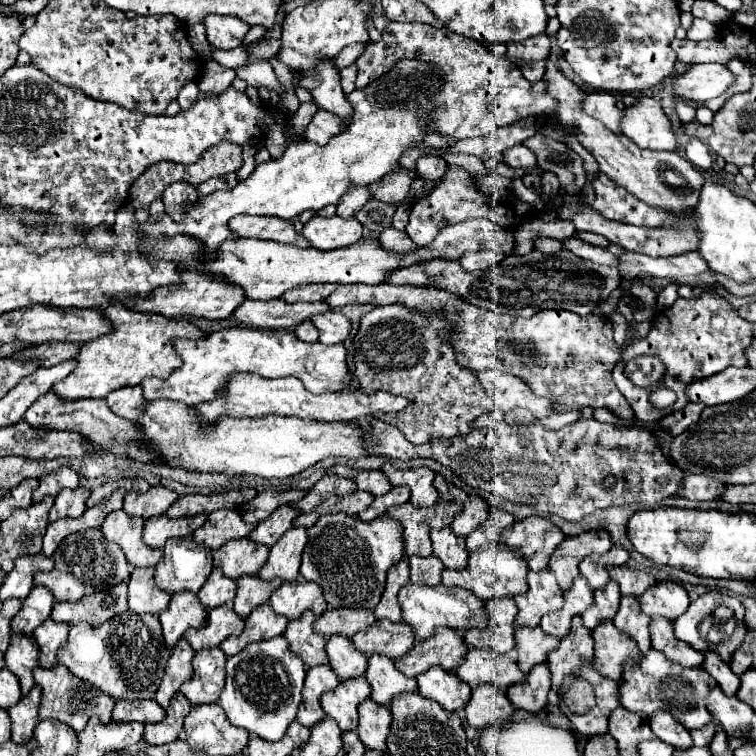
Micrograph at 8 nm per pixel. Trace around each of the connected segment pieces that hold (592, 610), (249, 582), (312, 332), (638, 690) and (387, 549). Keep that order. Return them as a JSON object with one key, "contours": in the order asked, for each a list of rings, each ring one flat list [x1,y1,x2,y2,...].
{"contours":[[[609,581,603,589,595,591,595,603,589,607,581,617,583,625,587,629,595,629,597,625,611,621,615,617,615,611,619,611,619,585,615,581]],[[243,575,237,579,237,595,235,595,235,613,239,617,247,617,257,605,267,603,271,593,281,585,281,579,263,581,257,575]],[[303,321,303,323,299,323,297,327,295,327,295,331,293,331,301,341,305,341,305,343,315,343,317,339,319,339,319,333,317,333,317,329,315,329,315,325,313,323,309,323,309,321]],[[651,649,639,663,627,663,625,683,619,687,619,703,627,711,651,717,657,711,671,713,683,727,699,729,711,723,711,711,705,707,705,699,715,687,715,679,703,671,703,667,681,667,679,663,669,661,663,653]],[[345,513,323,515,307,533,309,533,309,541,307,541,305,551,303,551,301,575,305,581,313,581,323,589,323,595,325,595,329,607,373,609,385,591,387,569,405,557,403,529,399,527,399,523,395,519,389,519,387,515,377,517,369,523,363,523,361,519,357,519,353,515,345,515]]]}

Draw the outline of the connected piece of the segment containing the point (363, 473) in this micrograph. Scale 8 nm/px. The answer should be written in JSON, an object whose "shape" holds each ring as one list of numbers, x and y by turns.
{"shape":[[357,469,357,471,353,471,351,479,357,483,357,487,361,491,367,491,367,493,371,493,375,497,383,495,383,493,387,493,391,489,389,479,379,469,375,469,375,471,371,471,371,469,369,471,367,469]]}

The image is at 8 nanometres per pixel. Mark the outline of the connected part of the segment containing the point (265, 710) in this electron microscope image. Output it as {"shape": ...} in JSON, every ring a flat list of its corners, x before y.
{"shape":[[285,637,257,641,227,659,227,681,219,705,235,727,243,727,265,741,279,741,297,717,303,679,303,661,289,651]]}

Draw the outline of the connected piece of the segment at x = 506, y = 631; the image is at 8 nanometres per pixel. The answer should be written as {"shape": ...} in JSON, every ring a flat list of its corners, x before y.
{"shape":[[497,597,487,601,485,611,489,619,487,627,483,631,469,629,463,633,467,647,511,653,515,649,515,601,511,597]]}

